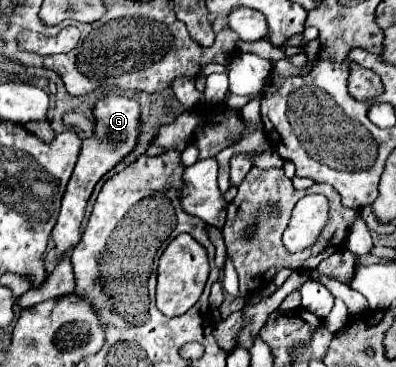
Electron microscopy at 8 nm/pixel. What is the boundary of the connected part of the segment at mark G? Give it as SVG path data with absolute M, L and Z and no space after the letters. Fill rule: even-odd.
M108 92L106 96L94 102L92 114L94 114L94 134L82 142L76 168L62 198L58 222L52 230L52 240L56 242L56 260L60 260L68 250L72 250L80 242L80 224L84 218L86 202L98 180L136 148L140 136L140 104L136 98L128 98L118 92Z

